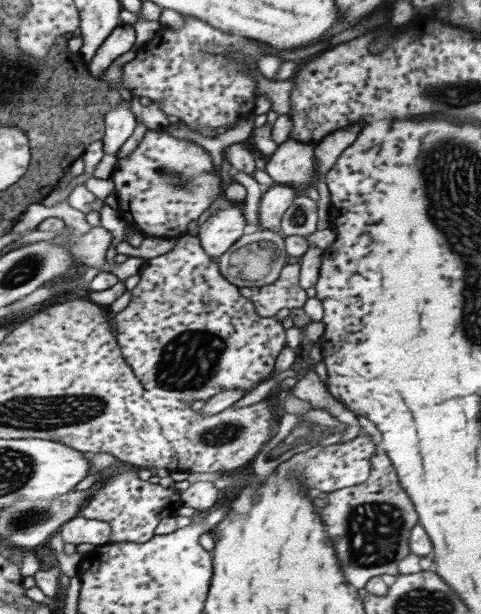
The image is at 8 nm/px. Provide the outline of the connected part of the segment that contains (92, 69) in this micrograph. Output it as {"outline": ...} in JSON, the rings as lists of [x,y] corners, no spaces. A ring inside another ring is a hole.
{"outline":[[[120,24],[108,33],[102,41],[102,45],[96,49],[87,69],[92,79],[99,79],[103,71],[107,71],[109,65],[118,56],[134,49],[135,33],[130,24]]]}

